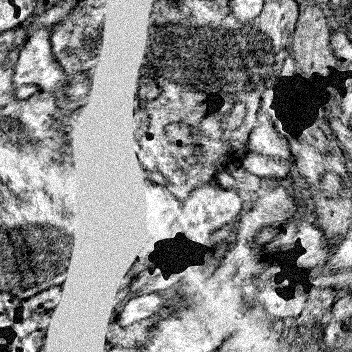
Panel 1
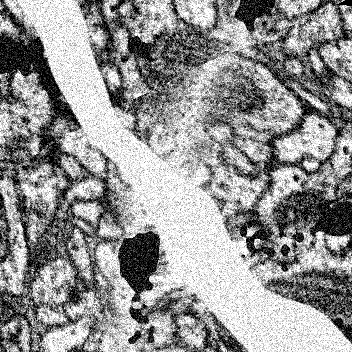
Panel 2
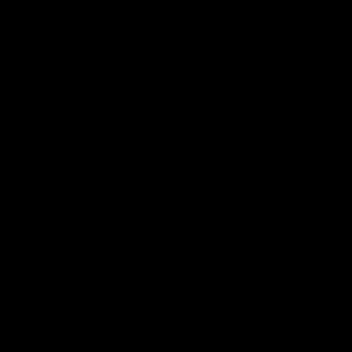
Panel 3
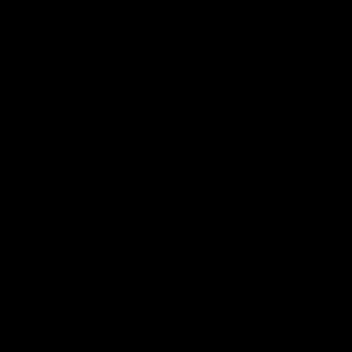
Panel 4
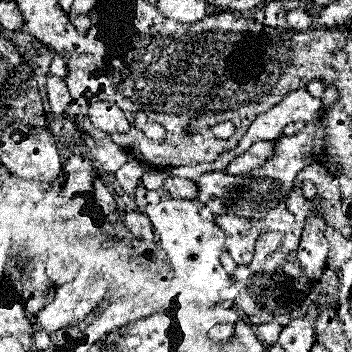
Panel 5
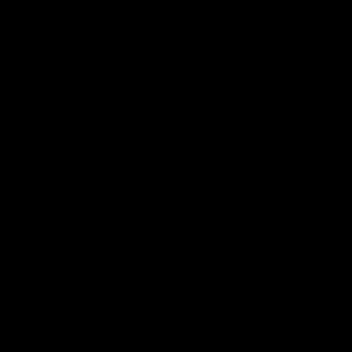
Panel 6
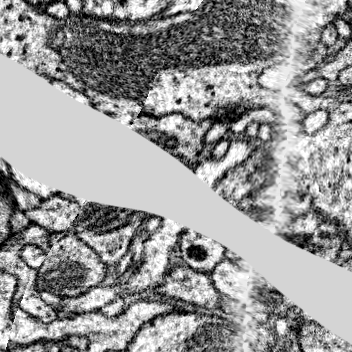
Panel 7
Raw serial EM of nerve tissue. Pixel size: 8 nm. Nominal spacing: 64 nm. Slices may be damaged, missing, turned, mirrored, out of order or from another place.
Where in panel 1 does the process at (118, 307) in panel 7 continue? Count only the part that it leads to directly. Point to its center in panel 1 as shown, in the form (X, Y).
(139, 308)

